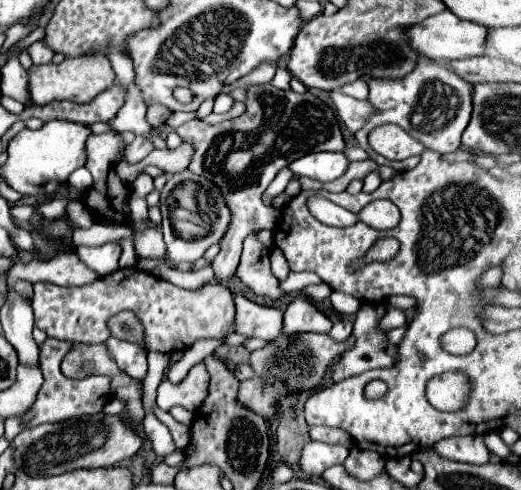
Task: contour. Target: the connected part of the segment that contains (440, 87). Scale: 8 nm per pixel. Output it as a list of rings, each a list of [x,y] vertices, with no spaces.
[[[427,58],[419,60],[417,68],[411,74],[407,74],[405,80],[369,80],[369,102],[377,108],[377,114],[371,120],[367,120],[367,124],[359,132],[355,132],[355,138],[359,140],[359,146],[377,164],[393,166],[399,172],[411,170],[419,164],[419,156],[401,162],[387,160],[369,146],[367,142],[369,132],[381,124],[397,124],[415,140],[419,140],[427,150],[433,150],[437,154],[455,152],[461,146],[461,134],[471,118],[471,110],[473,110],[471,94],[473,94],[473,84],[459,78],[453,70]]]

